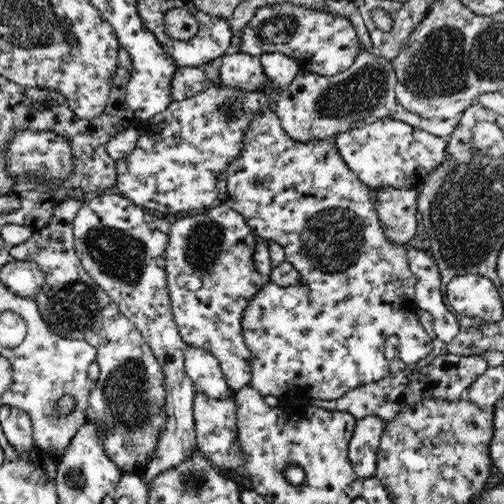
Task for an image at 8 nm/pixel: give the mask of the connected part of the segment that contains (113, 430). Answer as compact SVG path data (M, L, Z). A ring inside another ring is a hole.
M110 303L104 308L101 323L101 342L95 358L100 373L89 396L88 422L98 426L104 452L122 473L143 476L156 454L158 438L166 428L166 389L162 365L134 323L122 314L116 304Z

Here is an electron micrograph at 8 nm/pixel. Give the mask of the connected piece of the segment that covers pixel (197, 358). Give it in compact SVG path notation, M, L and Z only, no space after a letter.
M188 346L184 354L184 370L192 379L196 393L206 393L214 399L223 399L235 394L224 378L218 359L208 350Z

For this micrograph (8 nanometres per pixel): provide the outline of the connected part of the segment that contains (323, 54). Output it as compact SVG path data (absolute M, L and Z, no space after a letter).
M291 2L260 7L242 30L240 42L239 52L252 56L272 52L287 54L300 63L302 72L320 76L339 75L344 72L354 62L358 49L362 47L354 25L346 17L332 14L327 10L312 10L303 6L294 6Z

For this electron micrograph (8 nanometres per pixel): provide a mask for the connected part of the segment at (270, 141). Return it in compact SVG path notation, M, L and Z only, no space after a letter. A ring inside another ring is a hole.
M270 108L258 110L252 116L252 122L248 124L244 132L242 150L240 156L228 164L226 168L227 177L227 201L226 204L232 207L232 210L239 212L248 226L255 232L257 237L273 240L285 248L285 260L288 261L300 273L300 282L296 285L288 286L284 289L271 288L270 286L262 289L246 306L242 312L242 337L244 343L251 353L251 381L250 385L265 397L268 394L277 396L281 400L305 401L311 398L320 400L334 400L346 394L352 388L360 388L372 382L378 382L386 378L390 373L388 370L388 361L385 357L384 344L389 337L396 334L400 339L401 359L406 364L412 364L426 358L432 352L432 342L434 340L428 337L427 332L423 329L418 319L419 307L415 304L415 285L416 278L410 270L407 259L407 250L409 246L404 243L392 243L384 235L382 221L372 204L372 188L366 186L352 172L344 159L340 156L336 148L336 137L326 140L310 140L310 142L298 142L290 138L282 128L279 116Z

